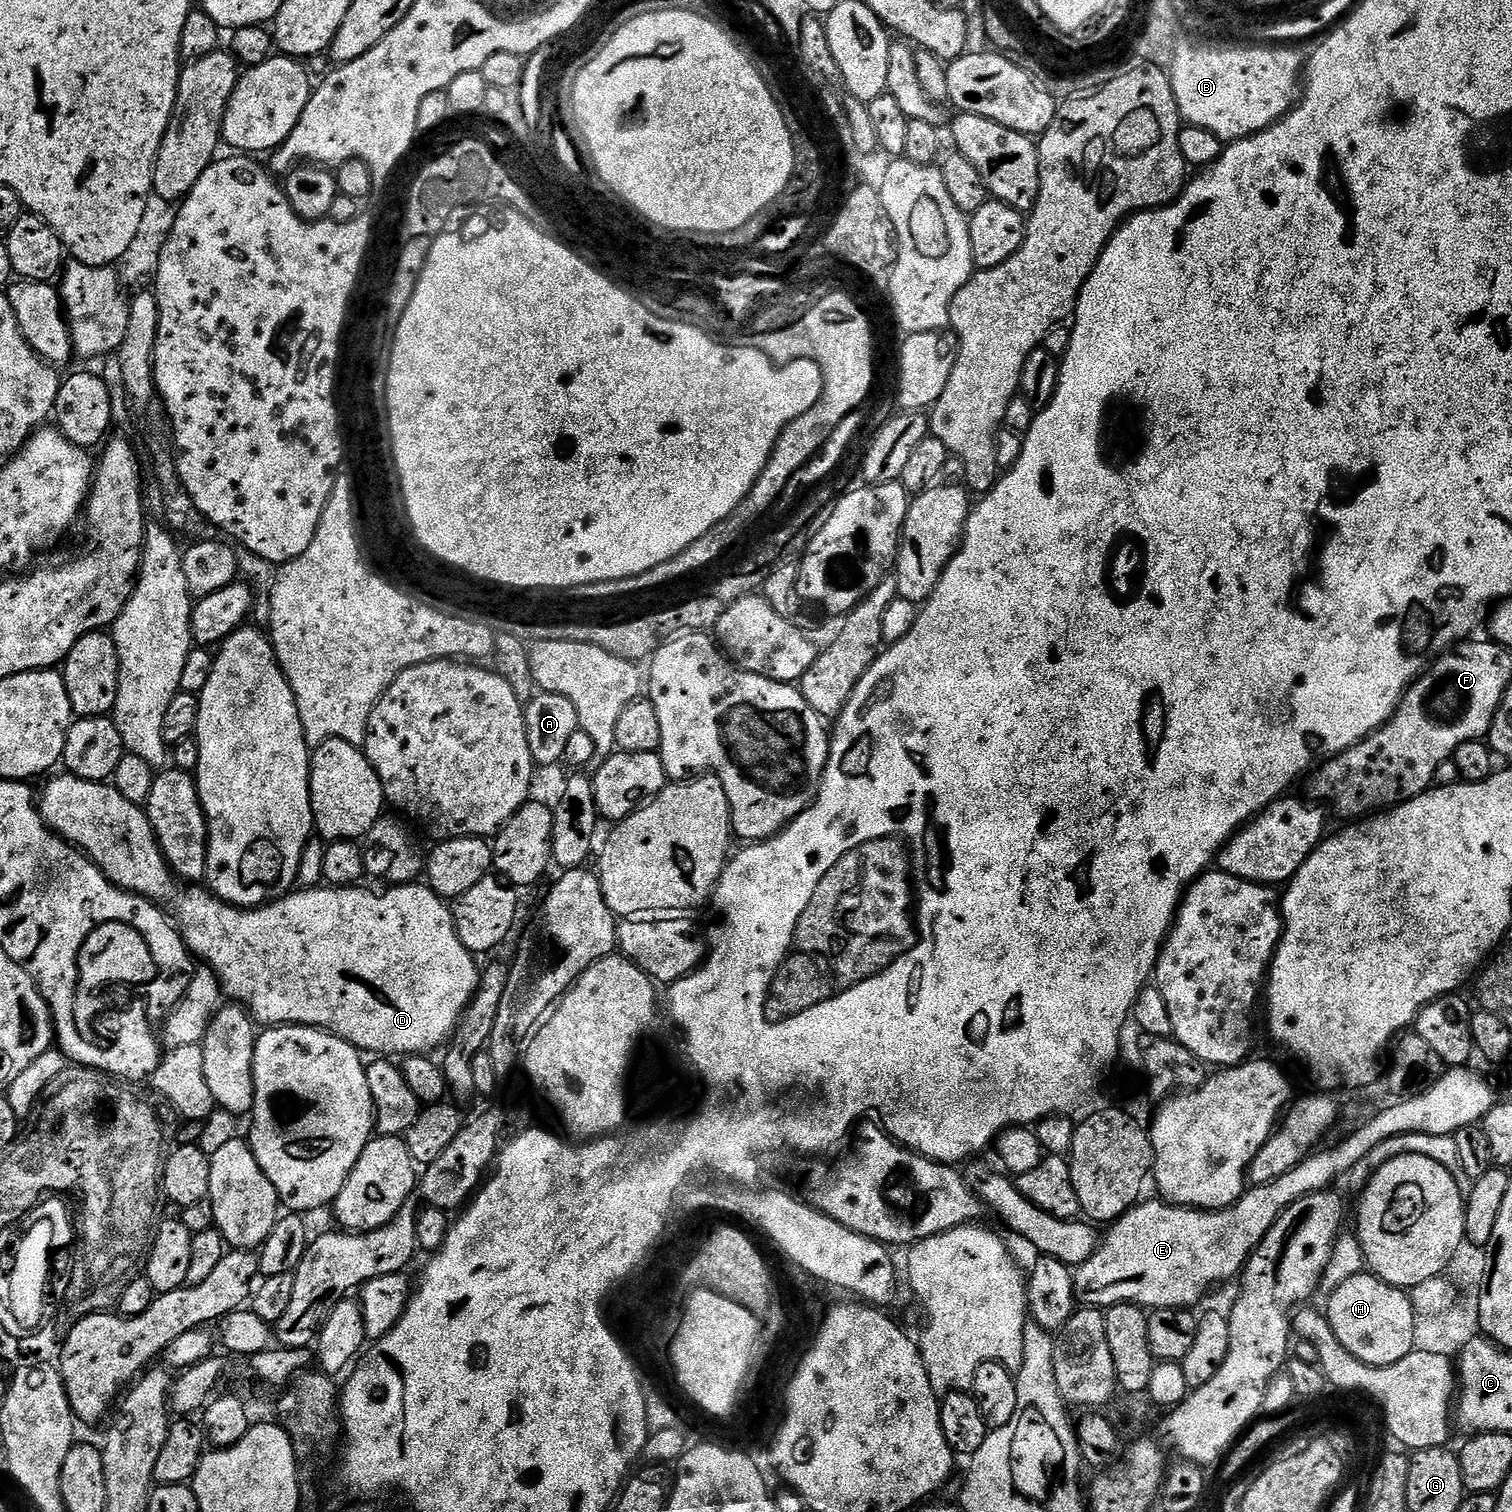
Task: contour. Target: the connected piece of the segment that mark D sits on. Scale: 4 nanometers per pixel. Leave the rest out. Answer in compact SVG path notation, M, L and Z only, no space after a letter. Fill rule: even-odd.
M71 774L63 775L53 775L51 777L53 780L44 788L44 797L42 795L39 797L38 807L45 824L60 839L67 840L69 844L79 848L93 864L100 868L100 873L117 888L122 888L125 892L132 892L136 896L145 896L147 900L157 906L172 904L173 910L176 911L174 923L180 937L187 944L188 951L197 961L204 960L200 962L212 969L223 995L229 1001L247 1009L257 1025L304 1024L308 1028L322 1028L325 1032L333 1032L338 1038L350 1042L361 1053L376 1052L372 1054L380 1058L403 1058L417 1054L432 1054L435 1048L443 1049L455 1037L456 1030L460 1027L460 1016L468 1009L468 1004L476 993L476 987L480 985L481 969L476 968L477 957L468 952L466 946L462 946L462 938L458 938L451 907L437 892L432 891L427 883L397 884L395 887L385 887L383 890L369 890L364 886L351 888L305 887L303 890L293 890L278 900L261 904L259 908L236 908L234 905L226 903L225 900L219 900L204 886L184 888L180 892L180 884L176 881L175 876L177 873L164 853L160 851L160 843L156 841L156 831L152 829L152 824L149 822L147 811L144 808L127 800L111 783L98 780L79 780L77 776Z

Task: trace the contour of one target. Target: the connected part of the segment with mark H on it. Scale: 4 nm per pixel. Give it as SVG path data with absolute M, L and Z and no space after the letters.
M1371 1271L1359 1272L1339 1290L1334 1290L1332 1297L1326 1301L1326 1315L1338 1342L1342 1342L1354 1358L1371 1368L1396 1364L1417 1347L1418 1317L1412 1308L1411 1295L1403 1288L1378 1279Z

